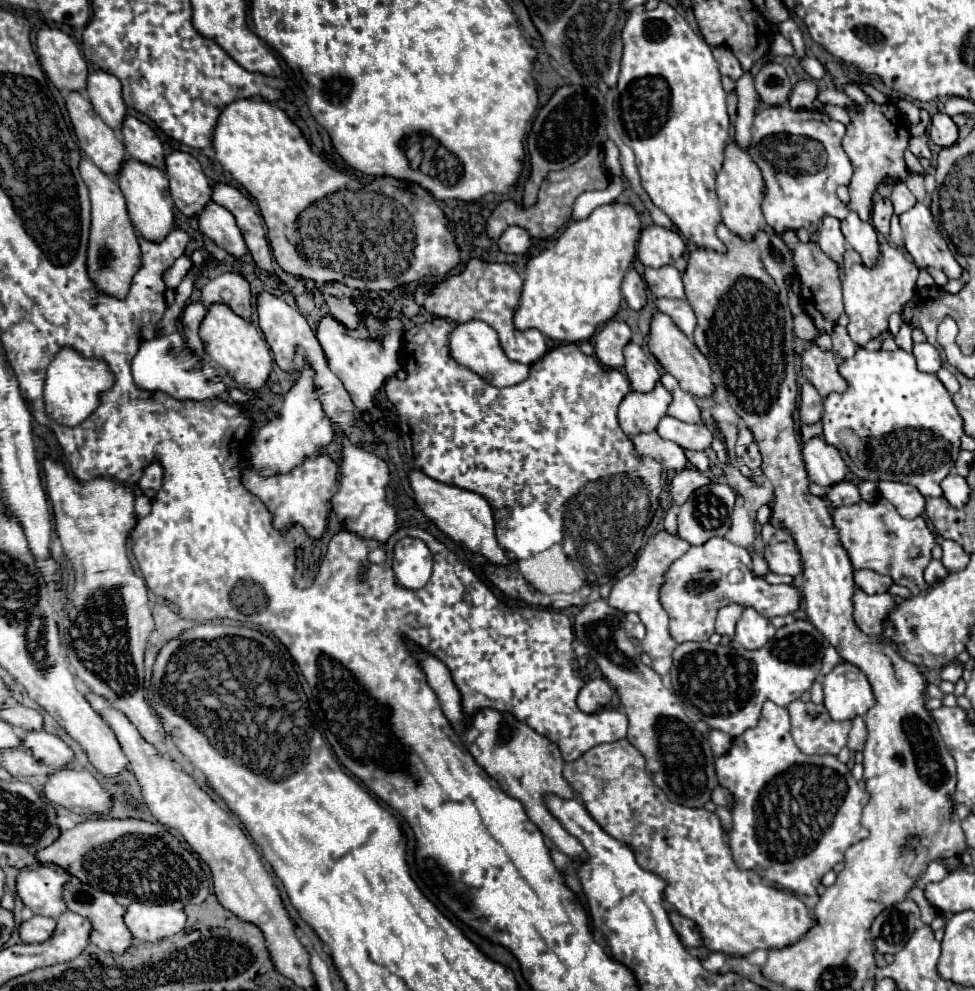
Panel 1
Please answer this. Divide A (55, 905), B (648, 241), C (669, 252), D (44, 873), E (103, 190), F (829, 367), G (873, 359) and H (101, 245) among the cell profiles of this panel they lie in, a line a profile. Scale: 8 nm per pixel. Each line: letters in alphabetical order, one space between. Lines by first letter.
A D
B C
E H
F
G

